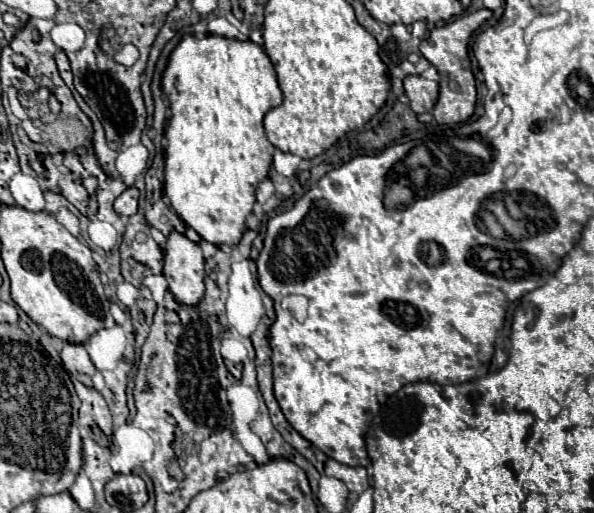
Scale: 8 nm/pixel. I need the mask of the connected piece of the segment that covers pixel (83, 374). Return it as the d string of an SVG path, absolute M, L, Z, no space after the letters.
M65 341L63 349L61 349L61 359L63 359L65 369L73 377L77 377L85 385L93 385L91 375L95 373L95 365L91 363L91 359L89 359L89 355L87 355L87 351L85 351L85 347L81 343Z

